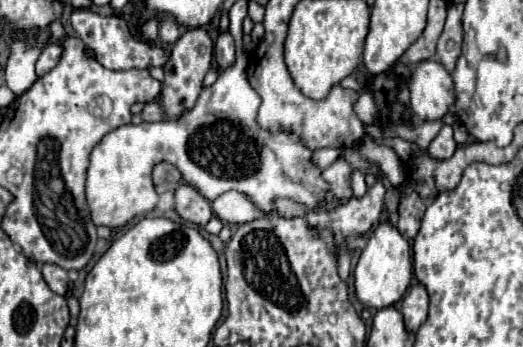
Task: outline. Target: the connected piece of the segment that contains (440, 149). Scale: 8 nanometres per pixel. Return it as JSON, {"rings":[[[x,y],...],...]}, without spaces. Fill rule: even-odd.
{"rings":[[[444,125],[438,133],[438,137],[430,143],[428,147],[428,153],[432,153],[432,157],[440,157],[440,159],[448,159],[452,157],[452,153],[456,151],[456,141],[452,137],[452,127],[450,125]]]}

